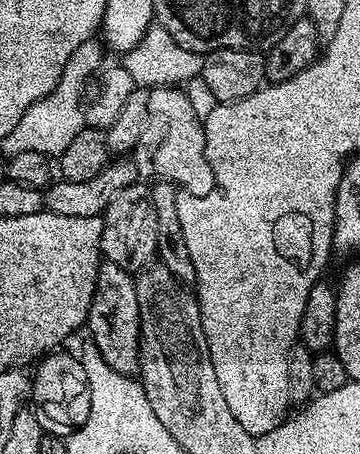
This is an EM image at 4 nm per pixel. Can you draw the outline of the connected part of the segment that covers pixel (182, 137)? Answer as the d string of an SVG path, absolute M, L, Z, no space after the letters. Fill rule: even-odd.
M177 85L149 89L147 119L135 153L145 153L145 161L136 161L137 165L149 165L149 169L140 174L142 178L169 181L190 197L211 195L217 186L211 163L205 158L204 124L198 120L186 90Z

